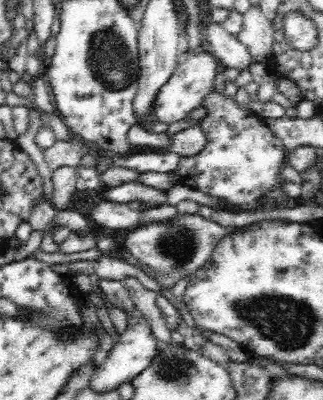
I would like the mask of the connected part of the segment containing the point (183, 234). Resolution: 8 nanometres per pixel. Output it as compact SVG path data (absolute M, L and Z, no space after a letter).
M178 214L177 217L171 218L171 220L151 222L130 230L119 247L126 247L141 266L147 266L147 268L155 270L157 274L162 274L162 281L157 281L157 284L161 284L163 287L173 286L181 278L193 274L209 260L217 240L239 230L249 230L250 226L225 227L209 221L203 216L199 216L199 214L191 214L191 216L189 214L183 214L183 216Z

